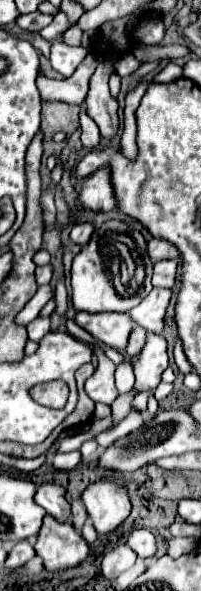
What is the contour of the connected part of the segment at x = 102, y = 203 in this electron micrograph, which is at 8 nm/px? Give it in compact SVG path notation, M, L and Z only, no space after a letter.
M100 168L84 180L80 190L80 200L84 208L94 212L108 212L116 208L116 196L108 168Z

